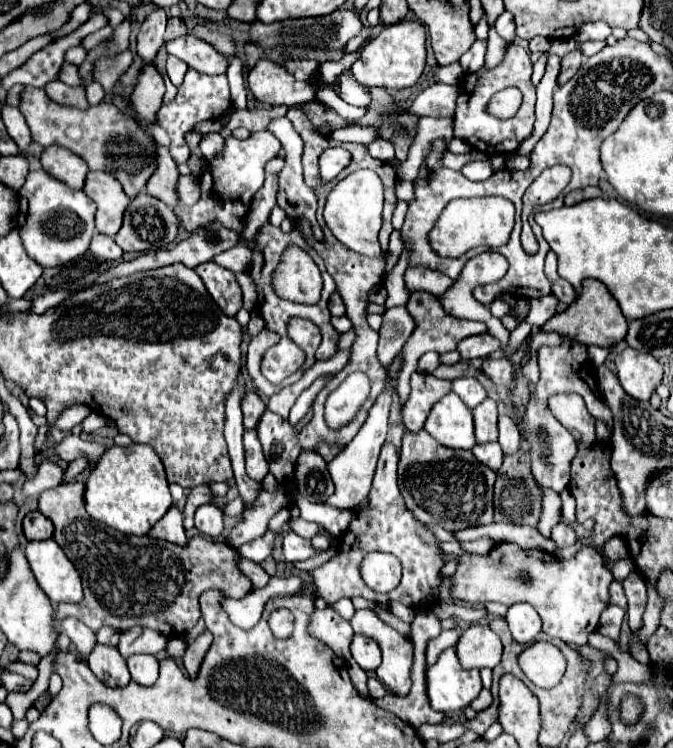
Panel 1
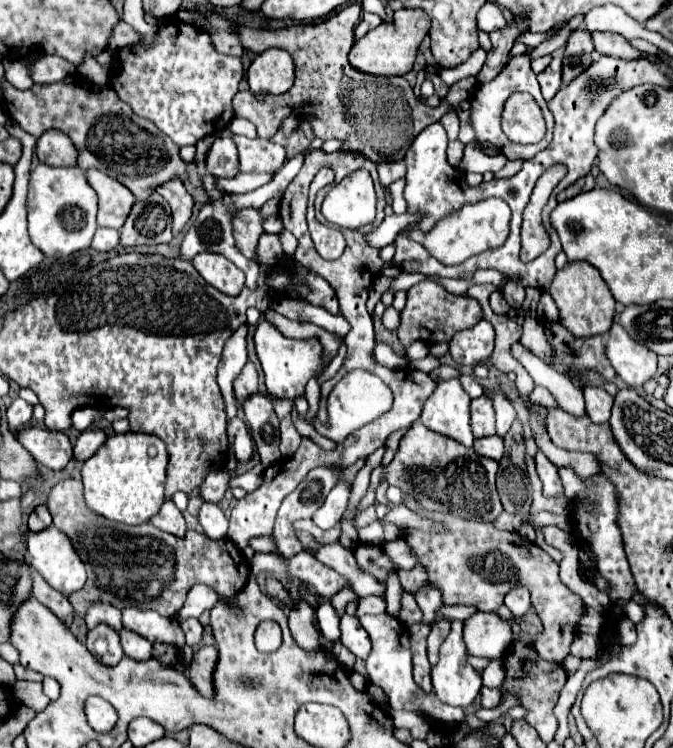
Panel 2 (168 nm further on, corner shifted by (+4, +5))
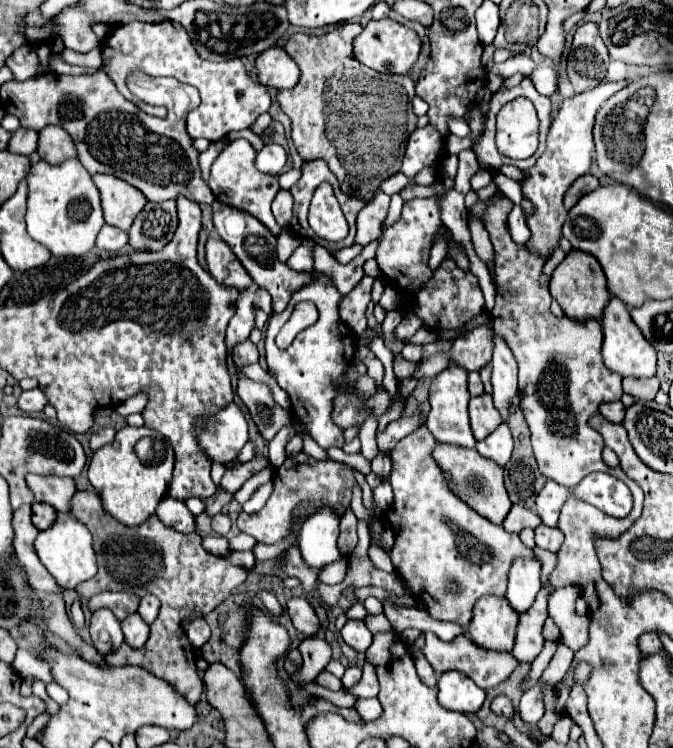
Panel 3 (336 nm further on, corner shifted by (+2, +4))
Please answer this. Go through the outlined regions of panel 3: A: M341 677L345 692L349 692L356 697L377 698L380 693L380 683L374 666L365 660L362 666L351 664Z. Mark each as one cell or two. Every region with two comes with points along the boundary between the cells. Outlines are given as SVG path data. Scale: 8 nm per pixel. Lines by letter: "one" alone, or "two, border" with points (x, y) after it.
A: two, border (361, 666), (362, 673), (359, 680), (350, 687), (344, 687)

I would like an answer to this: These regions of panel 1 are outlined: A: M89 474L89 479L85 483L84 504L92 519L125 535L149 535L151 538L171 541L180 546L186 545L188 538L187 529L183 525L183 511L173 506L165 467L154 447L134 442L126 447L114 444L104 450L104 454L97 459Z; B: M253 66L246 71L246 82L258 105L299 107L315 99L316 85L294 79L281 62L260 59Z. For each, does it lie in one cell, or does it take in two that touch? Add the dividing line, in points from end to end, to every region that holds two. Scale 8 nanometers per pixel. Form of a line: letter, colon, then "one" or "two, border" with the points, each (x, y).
A: two, border (173, 506), (149, 529), (147, 534)
B: one

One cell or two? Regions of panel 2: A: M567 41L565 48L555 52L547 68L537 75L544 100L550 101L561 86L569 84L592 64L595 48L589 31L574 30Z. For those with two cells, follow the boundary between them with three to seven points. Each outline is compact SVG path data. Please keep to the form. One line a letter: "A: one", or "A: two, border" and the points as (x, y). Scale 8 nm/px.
A: two, border (561, 50), (560, 79), (563, 84)

